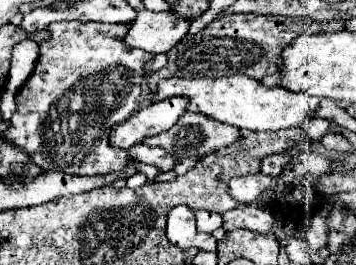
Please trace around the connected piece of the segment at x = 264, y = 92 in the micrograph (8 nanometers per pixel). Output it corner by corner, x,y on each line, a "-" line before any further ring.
240,73
218,77
218,79
172,77
158,83
158,91
152,97
152,101
160,101
174,95
182,95
190,99
188,111
206,113
208,117
214,117
222,123
230,123
230,125
236,125
238,129
248,129
248,131
280,131
280,129
300,127
306,119
316,117
320,107
318,97
310,97
308,93
302,93
302,91
290,91
280,85
266,87
262,81
256,81

